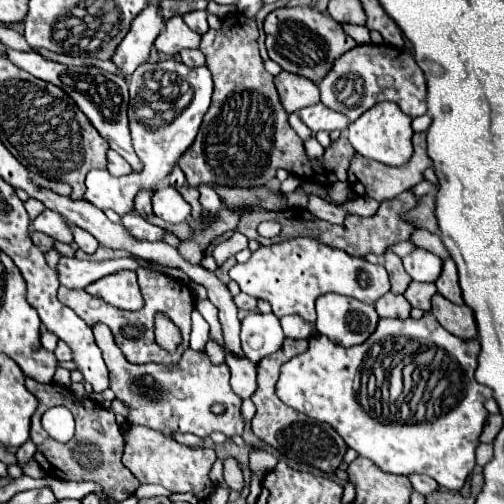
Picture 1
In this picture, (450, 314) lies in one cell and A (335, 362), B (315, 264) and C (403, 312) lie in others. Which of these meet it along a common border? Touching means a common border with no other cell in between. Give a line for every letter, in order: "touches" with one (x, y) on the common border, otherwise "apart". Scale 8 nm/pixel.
A: touches (448, 330)
B: apart
C: apart

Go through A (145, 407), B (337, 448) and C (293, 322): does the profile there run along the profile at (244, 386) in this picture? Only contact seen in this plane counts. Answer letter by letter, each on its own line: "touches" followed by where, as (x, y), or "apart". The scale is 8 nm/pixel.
A: touches (230, 382)
B: touches (256, 381)
C: apart

